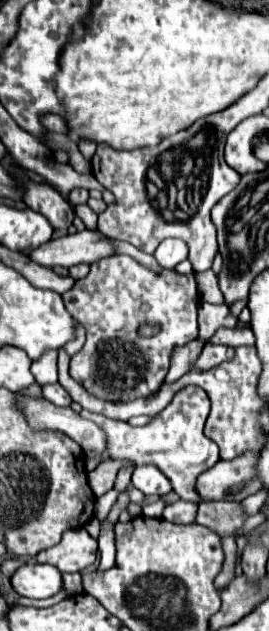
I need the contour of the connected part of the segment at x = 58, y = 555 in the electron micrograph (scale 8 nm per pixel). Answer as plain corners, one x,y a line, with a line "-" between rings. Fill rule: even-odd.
84,527
70,529
62,535
62,541
46,551
40,551
36,555
38,563
50,563
58,567
62,573
70,571
84,571
96,561
98,553
98,541
88,535

